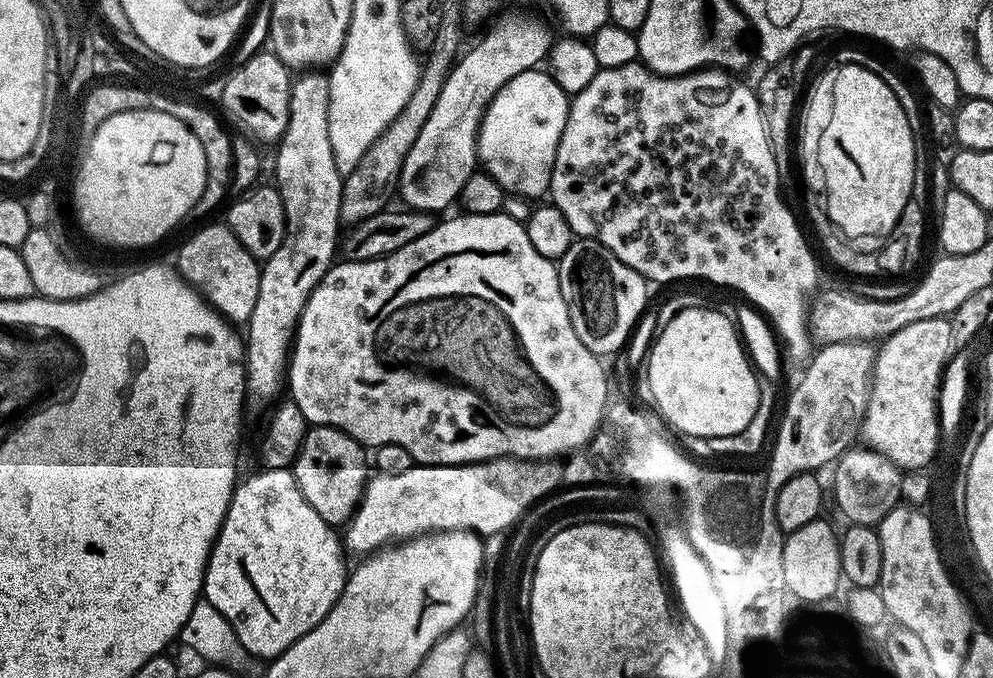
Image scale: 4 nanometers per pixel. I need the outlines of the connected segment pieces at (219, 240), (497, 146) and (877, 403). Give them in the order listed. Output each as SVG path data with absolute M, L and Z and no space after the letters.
M227 223L207 224L200 226L205 226L205 228L198 229L181 246L180 257L177 258L175 267L178 269L179 275L225 321L231 322L233 325L247 325L250 314L254 310L254 302L258 300L261 265L238 242Z
M533 70L518 74L518 78L510 78L502 90L490 102L484 111L484 122L480 126L478 137L478 156L484 160L489 176L496 179L504 188L505 193L516 196L540 196L552 186L554 158L558 154L558 142L562 138L562 130L566 126L570 96L547 71Z
M922 318L902 326L893 336L887 337L879 345L876 366L872 370L872 382L868 393L868 409L862 425L863 435L868 435L867 443L876 451L884 453L895 461L901 470L920 470L936 456L936 447L942 440L940 415L937 412L937 400L940 394L940 383L948 361L954 355L951 319Z

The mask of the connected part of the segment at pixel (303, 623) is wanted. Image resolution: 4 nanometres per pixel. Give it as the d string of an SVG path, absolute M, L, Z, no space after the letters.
M264 468L260 470L257 476L248 476L243 480L244 477L233 487L232 500L228 503L220 532L217 533L216 540L212 543L212 552L208 555L208 565L204 571L202 596L203 599L210 602L210 606L214 606L214 610L218 610L218 614L222 614L222 618L226 618L226 622L234 630L238 642L242 642L249 657L268 656L267 658L275 658L290 646L294 646L294 642L298 642L298 638L302 638L307 632L314 630L314 626L318 626L318 622L322 622L326 618L326 614L330 614L334 602L338 602L346 579L346 567L344 568L344 562L340 558L342 544L337 533L336 536L332 533L335 532L333 525L326 523L322 514L318 514L318 510L314 510L314 506L310 506L310 502L306 502L302 490L296 484L296 480L288 468Z

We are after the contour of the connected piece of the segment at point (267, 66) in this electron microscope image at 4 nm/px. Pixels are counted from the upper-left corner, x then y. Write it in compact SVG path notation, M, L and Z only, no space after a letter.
M264 50L254 53L237 72L230 73L223 83L223 111L225 108L245 128L241 129L257 141L279 141L288 125L288 103L292 89L290 69L271 50Z

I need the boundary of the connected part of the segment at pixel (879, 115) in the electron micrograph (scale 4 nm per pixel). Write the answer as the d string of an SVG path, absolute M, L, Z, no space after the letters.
M841 64L834 72L834 79L838 82L838 102L834 104L834 114L832 116L832 124L826 126L826 131L822 140L814 145L816 152L815 163L825 175L824 189L827 192L827 209L829 218L833 224L845 237L856 238L854 236L880 236L891 232L893 226L898 222L898 218L902 214L902 210L906 206L906 202L912 199L912 187L915 180L916 166L916 147L918 145L918 136L910 126L910 119L906 116L906 110L902 108L902 103L895 97L894 90L886 84L876 73L863 68L858 64Z

